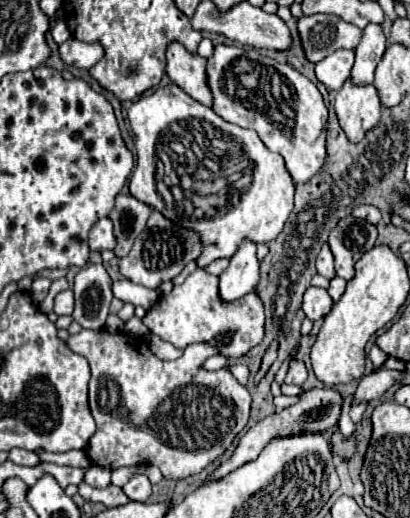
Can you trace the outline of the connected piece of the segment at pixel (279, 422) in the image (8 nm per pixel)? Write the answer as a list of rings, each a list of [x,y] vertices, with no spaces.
[[[323,387],[323,389],[309,389],[303,393],[301,401],[297,405],[291,405],[287,409],[283,409],[281,413],[273,413],[269,417],[265,417],[263,421],[259,421],[255,427],[251,427],[239,441],[235,453],[231,455],[229,461],[225,461],[221,467],[217,467],[209,477],[207,481],[213,481],[213,479],[221,479],[225,477],[227,473],[231,473],[233,469],[253,461],[261,449],[269,443],[269,439],[273,437],[281,437],[281,435],[289,435],[289,433],[301,433],[301,431],[325,431],[329,429],[337,419],[339,419],[339,413],[341,413],[341,395],[329,387]]]

